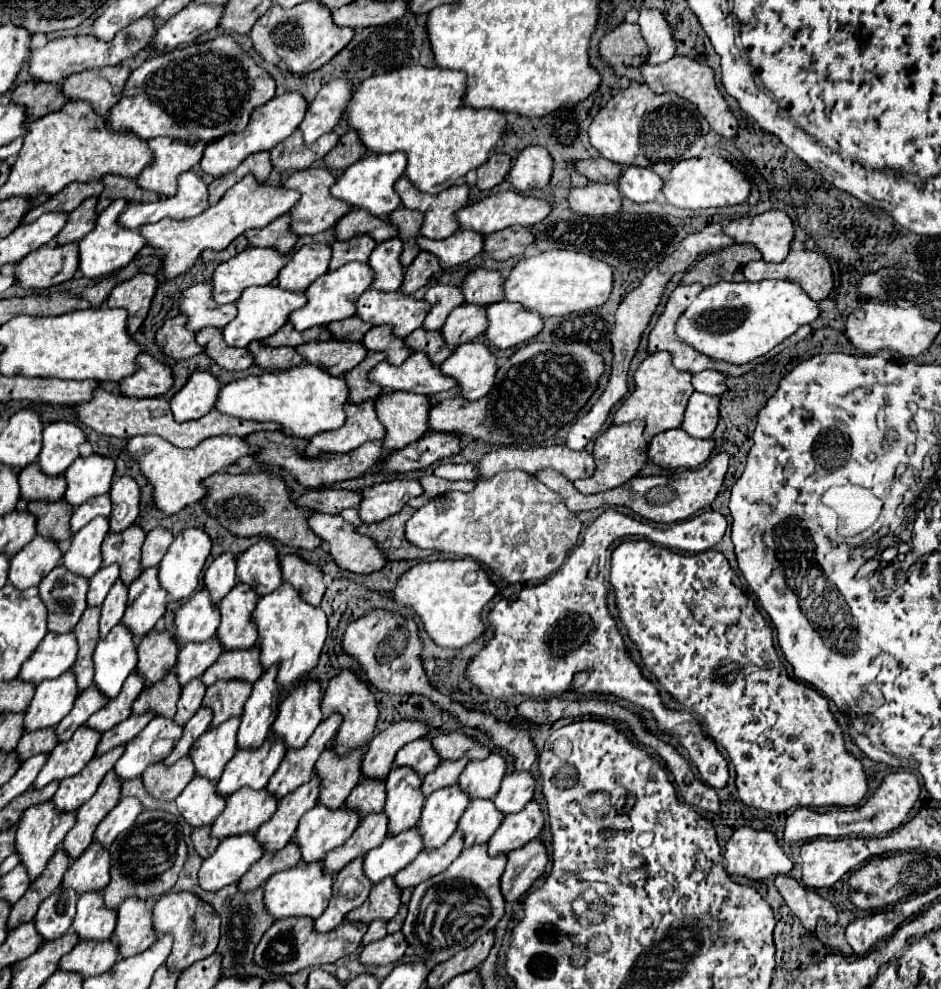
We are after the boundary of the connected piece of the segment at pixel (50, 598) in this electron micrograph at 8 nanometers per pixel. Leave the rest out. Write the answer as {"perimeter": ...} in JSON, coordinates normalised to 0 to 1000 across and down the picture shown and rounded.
{"perimeter":[[[58,573],[41,594],[44,608],[50,614],[50,630],[52,638],[58,640],[73,640],[82,628],[86,626],[88,618],[92,616],[90,600],[92,600],[92,585],[84,581],[75,581],[69,573]]]}

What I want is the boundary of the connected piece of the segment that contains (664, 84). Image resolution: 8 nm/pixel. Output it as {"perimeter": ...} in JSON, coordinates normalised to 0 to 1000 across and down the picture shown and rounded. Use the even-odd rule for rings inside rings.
{"perimeter":[[[717,56],[715,60],[707,62],[702,66],[681,66],[681,76],[683,76],[685,84],[690,86],[690,90],[694,94],[719,94],[719,96],[726,96],[726,100],[732,100],[734,104],[739,104],[741,112],[751,120],[753,128],[762,137],[766,137],[770,141],[777,141],[783,134],[785,124],[783,124],[781,116],[775,112],[773,102],[764,94],[756,68],[751,68],[747,64],[741,64],[736,60],[730,60],[730,58]]]}

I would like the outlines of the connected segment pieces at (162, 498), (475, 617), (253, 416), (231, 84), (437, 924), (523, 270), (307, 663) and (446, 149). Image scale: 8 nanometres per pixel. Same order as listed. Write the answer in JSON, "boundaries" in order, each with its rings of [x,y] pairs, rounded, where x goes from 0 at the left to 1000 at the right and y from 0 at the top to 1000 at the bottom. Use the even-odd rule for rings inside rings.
{"boundaries":[[[[154,440],[137,444],[133,450],[133,458],[148,468],[150,478],[163,492],[165,513],[171,515],[175,521],[184,521],[190,519],[194,513],[209,509],[218,501],[218,494],[211,490],[216,484],[239,474],[258,460],[269,460],[271,452],[265,452],[256,442],[222,442],[205,454],[190,454],[171,442]]],[[[475,565],[475,567],[458,567],[443,569],[426,583],[416,598],[416,606],[433,616],[437,616],[447,628],[454,642],[467,652],[477,656],[488,656],[507,646],[515,634],[509,628],[511,616],[524,606],[528,594],[518,583],[518,577],[511,569],[503,565]],[[494,583],[507,583],[503,589],[496,589]]],[[[316,369],[303,375],[260,381],[237,389],[228,405],[228,414],[239,420],[265,426],[299,428],[301,440],[330,444],[341,436],[358,434],[367,428],[365,418],[367,405],[369,405],[369,389],[362,381],[352,381],[335,369]]],[[[237,35],[156,60],[137,76],[131,98],[114,116],[114,128],[124,134],[141,134],[152,143],[180,139],[194,145],[224,145],[237,137],[258,132],[269,110],[290,100],[290,96],[290,78],[258,54],[245,37]]],[[[503,854],[494,858],[475,881],[441,897],[426,941],[433,953],[441,960],[441,966],[450,970],[456,980],[477,972],[486,962],[501,958],[511,945],[526,939],[537,921],[537,911],[530,899],[530,887],[537,873],[537,865],[520,867],[518,854]]],[[[588,252],[566,260],[554,260],[535,284],[535,298],[541,306],[554,306],[562,314],[571,314],[577,321],[588,321],[641,308],[649,296],[649,290],[651,276],[645,266],[622,256]]],[[[301,589],[290,600],[277,604],[267,622],[267,628],[275,638],[275,658],[279,676],[286,676],[288,672],[296,674],[292,685],[296,697],[313,693],[335,676],[343,650],[348,646],[348,624],[339,614],[320,608],[318,600],[307,589]]],[[[437,66],[409,76],[399,76],[388,80],[375,92],[375,98],[371,100],[367,114],[362,114],[362,118],[371,124],[375,132],[379,132],[390,153],[394,155],[428,153],[433,157],[430,179],[445,193],[469,195],[471,191],[488,185],[496,173],[513,167],[539,128],[530,112],[494,108],[490,104],[492,94],[494,94],[494,74],[467,70],[467,68]]]]}

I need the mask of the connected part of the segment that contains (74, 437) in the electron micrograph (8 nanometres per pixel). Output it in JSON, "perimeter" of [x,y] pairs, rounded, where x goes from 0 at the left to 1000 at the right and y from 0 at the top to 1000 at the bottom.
{"perimeter":[[[71,426],[54,428],[46,434],[46,454],[41,458],[41,472],[48,480],[61,482],[84,462],[84,450],[90,446],[88,436]]]}

